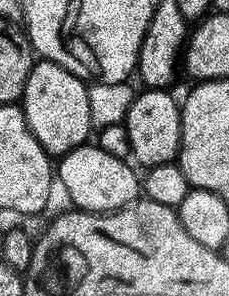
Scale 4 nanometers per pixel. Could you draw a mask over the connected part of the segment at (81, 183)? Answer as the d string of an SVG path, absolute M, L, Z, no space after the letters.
M93 143L82 144L59 161L59 181L65 184L70 199L77 204L74 206L86 213L108 215L134 204L143 193L142 178L137 178L138 170L128 160L120 161L115 154L89 144Z

